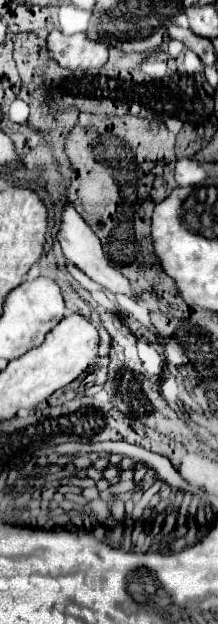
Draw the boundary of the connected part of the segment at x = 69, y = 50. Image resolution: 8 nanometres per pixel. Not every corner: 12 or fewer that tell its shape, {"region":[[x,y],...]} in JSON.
{"region":[[49,33],[47,49],[61,67],[103,67],[105,41],[87,33]]}

